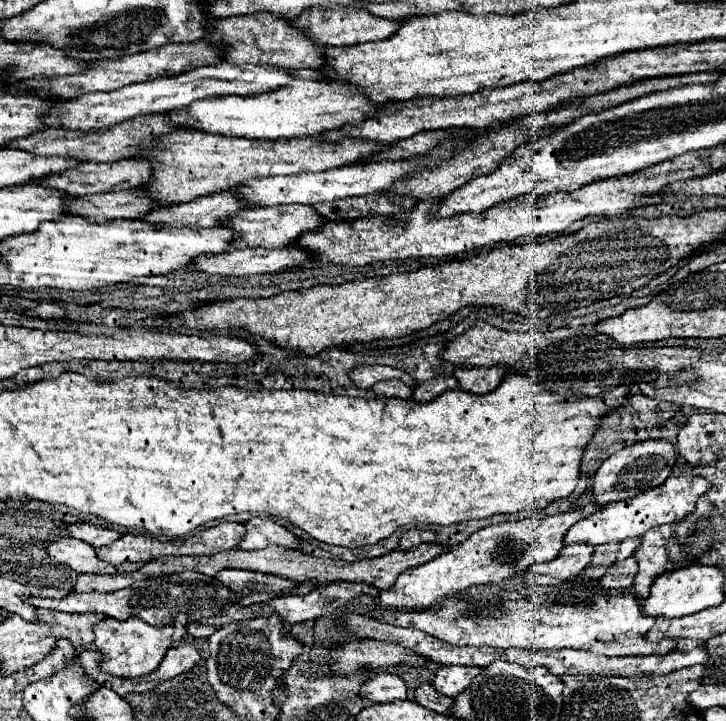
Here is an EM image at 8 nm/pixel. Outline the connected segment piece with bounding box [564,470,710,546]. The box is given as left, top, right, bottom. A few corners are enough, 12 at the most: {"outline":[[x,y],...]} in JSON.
{"outline":[[674,470],[660,488],[606,504],[564,546],[640,538],[682,520],[710,484]]}

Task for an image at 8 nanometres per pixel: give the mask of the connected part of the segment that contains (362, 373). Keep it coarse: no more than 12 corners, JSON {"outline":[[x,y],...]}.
{"outline":[[360,366],[352,382],[368,390],[376,382],[402,380],[410,388],[418,382],[408,372],[390,366]]}

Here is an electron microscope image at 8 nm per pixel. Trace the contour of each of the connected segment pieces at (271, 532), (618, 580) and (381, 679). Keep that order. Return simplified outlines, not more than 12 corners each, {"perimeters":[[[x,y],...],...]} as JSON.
{"perimeters":[[[268,518],[244,522],[240,550],[298,548],[296,536]],[[636,560],[612,564],[600,578],[602,588],[630,588]],[[376,674],[360,688],[372,702],[404,700],[408,694],[398,674]]]}

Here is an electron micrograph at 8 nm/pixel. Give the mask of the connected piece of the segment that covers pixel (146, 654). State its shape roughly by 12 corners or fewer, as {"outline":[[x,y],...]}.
{"outline":[[186,616],[162,628],[140,618],[94,626],[100,670],[142,678],[182,642]]}

